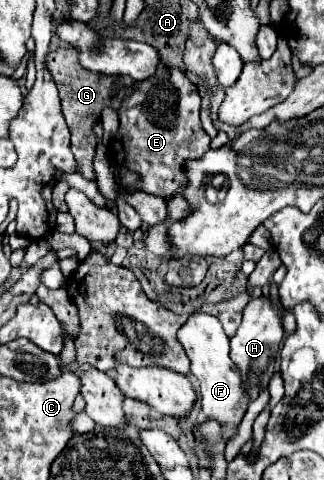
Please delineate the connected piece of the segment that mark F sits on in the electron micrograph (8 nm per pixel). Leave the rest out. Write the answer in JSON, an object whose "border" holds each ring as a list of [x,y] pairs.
{"border":[[[196,312],[188,318],[188,322],[178,330],[178,340],[184,346],[190,362],[192,362],[192,374],[198,380],[198,392],[200,392],[200,404],[208,420],[214,420],[222,426],[222,438],[230,440],[236,436],[238,426],[246,414],[250,396],[246,388],[242,386],[242,376],[238,366],[230,360],[230,340],[224,334],[218,318],[212,318],[210,314]]]}

